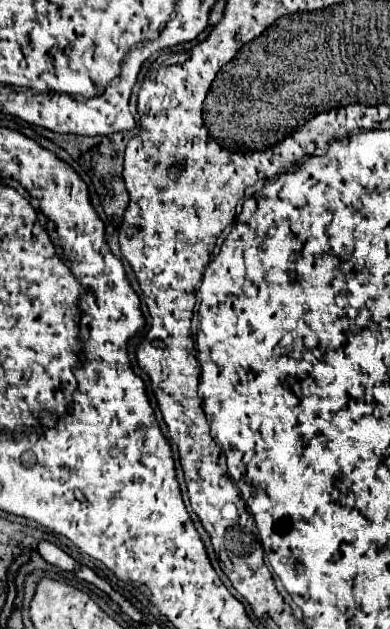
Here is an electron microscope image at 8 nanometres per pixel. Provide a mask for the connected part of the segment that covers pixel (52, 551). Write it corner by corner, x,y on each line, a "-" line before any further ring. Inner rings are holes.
41,541
39,543
39,553
41,553
41,557
45,559
45,561
49,561
51,565
63,565
63,559
71,559
65,551
63,551
57,545
53,545
53,543
49,543
49,541
-
63,553
63,555
61,555

